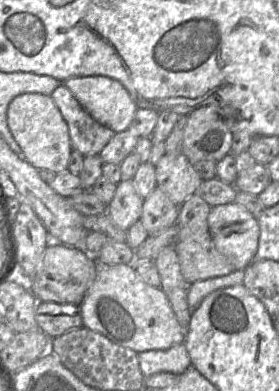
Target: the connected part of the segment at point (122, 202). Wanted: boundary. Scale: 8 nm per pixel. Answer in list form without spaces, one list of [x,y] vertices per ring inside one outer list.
[[[121,180],[108,205],[107,214],[120,229],[127,231],[141,218],[144,198],[136,190],[132,180]]]

